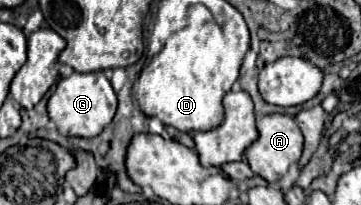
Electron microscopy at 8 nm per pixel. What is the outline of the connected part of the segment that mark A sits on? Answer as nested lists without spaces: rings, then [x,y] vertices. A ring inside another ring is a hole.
[[[273,113],[257,119],[257,131],[259,131],[259,137],[245,151],[247,163],[253,169],[253,173],[261,175],[267,183],[277,183],[287,173],[289,165],[299,161],[301,149],[303,149],[303,135],[295,119],[281,113]]]

